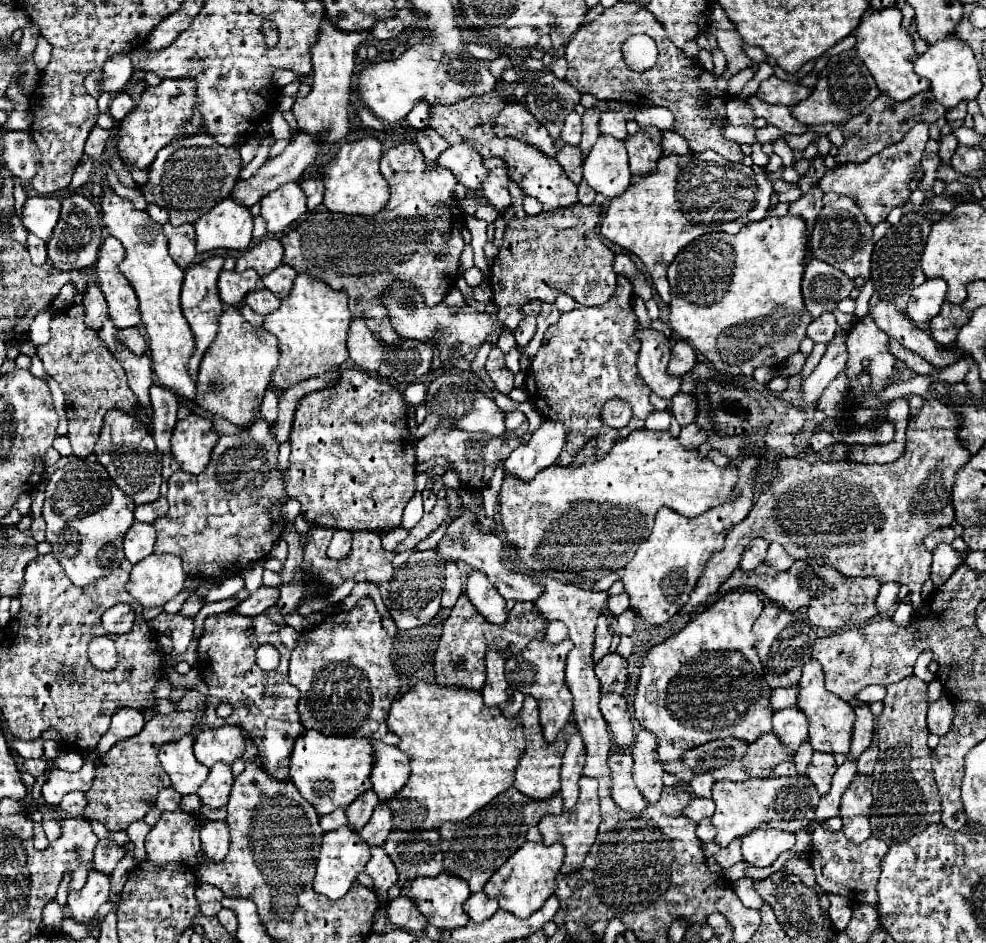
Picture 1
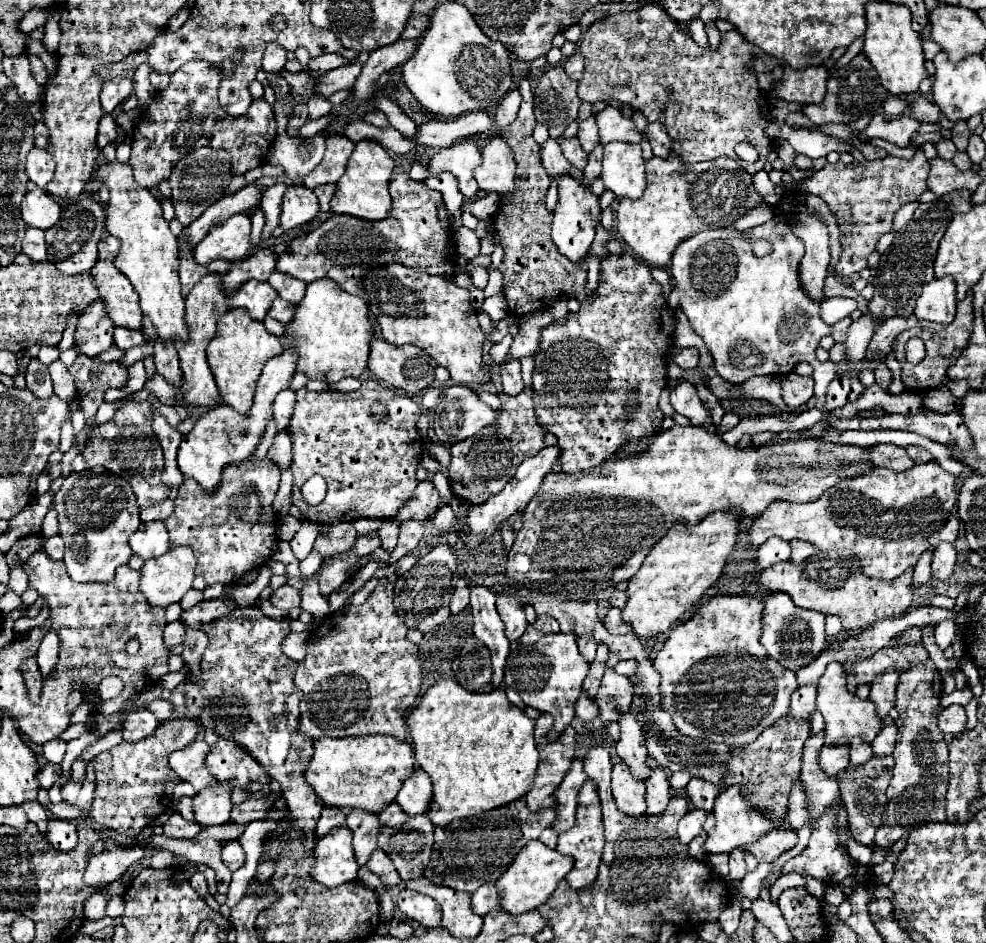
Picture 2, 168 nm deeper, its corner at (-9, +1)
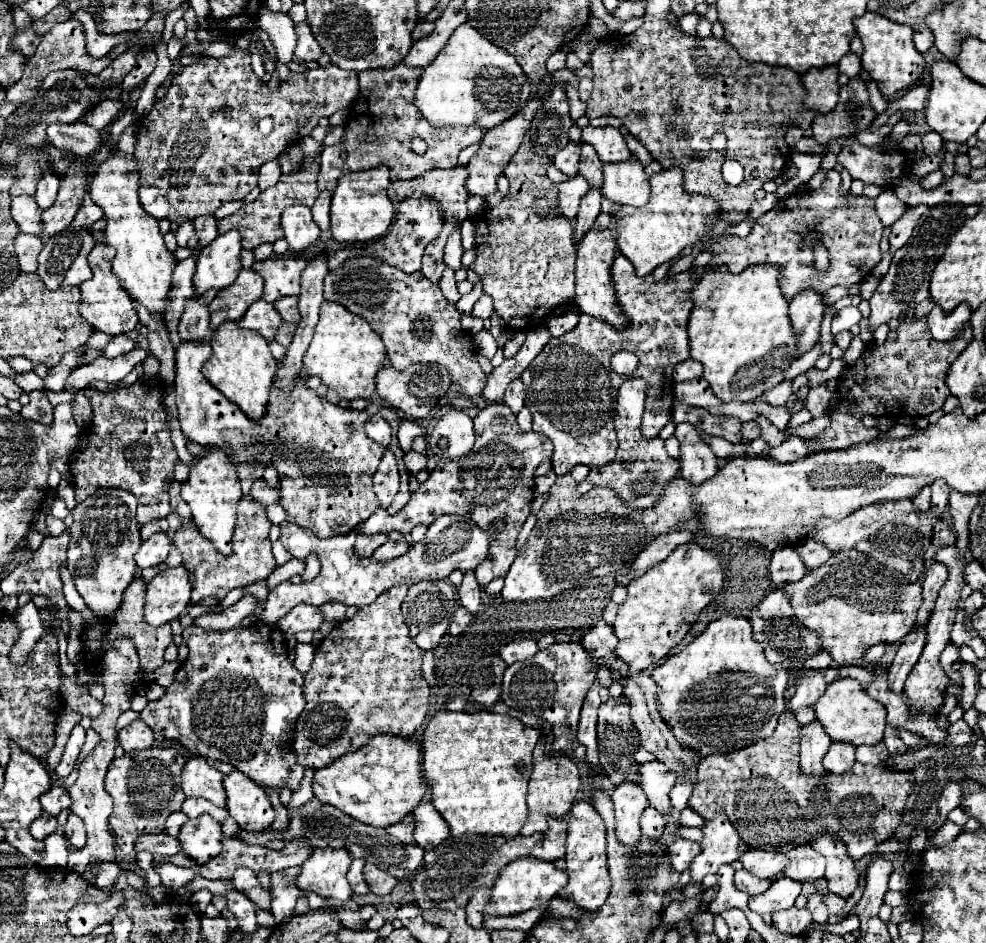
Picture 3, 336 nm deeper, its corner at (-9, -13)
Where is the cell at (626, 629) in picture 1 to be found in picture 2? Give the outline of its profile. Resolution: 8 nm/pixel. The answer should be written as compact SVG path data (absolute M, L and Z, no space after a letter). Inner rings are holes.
M610 608L606 618L604 618L604 626L608 628L610 634L630 634L632 626L626 624L622 620L622 610L620 608Z

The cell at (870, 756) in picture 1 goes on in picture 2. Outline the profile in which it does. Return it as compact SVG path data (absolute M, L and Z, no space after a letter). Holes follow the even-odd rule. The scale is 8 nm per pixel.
M886 724L876 736L876 740L872 742L872 752L874 756L890 756L894 750L894 744L896 744L896 726Z

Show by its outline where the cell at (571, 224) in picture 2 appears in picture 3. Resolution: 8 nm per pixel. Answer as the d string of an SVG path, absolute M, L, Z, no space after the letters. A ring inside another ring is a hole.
M590 230L588 236L584 236L582 244L576 250L576 298L574 304L588 316L600 318L606 324L610 324L614 330L622 332L630 320L624 316L620 304L616 304L616 290L612 284L612 262L616 258L616 240L612 238L612 232L596 232Z

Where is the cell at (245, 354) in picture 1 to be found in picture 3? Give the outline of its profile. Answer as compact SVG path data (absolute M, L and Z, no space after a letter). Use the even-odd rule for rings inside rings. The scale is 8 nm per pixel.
M224 322L214 332L210 346L212 346L212 356L202 368L204 378L216 390L220 390L230 402L234 402L248 418L260 420L266 414L268 392L278 366L270 354L268 342L260 334L240 328L238 322Z

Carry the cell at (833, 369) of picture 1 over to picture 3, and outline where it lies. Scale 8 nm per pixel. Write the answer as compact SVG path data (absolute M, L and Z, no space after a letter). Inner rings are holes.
M938 204L938 206L928 208L920 216L910 240L894 254L888 274L882 278L882 282L878 284L876 292L870 298L870 306L872 306L870 330L872 332L876 330L876 326L880 326L884 322L900 318L900 314L904 316L908 312L910 304L912 306L920 304L928 296L930 274L946 250L946 232L950 238L964 224L964 220L966 220L966 212L964 212L962 204Z

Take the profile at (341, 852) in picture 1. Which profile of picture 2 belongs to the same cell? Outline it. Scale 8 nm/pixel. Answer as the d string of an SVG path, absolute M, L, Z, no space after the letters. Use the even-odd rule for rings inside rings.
M336 828L322 836L314 848L316 866L310 870L312 878L326 886L336 888L344 882L352 882L358 876L358 862L352 848L352 830Z

